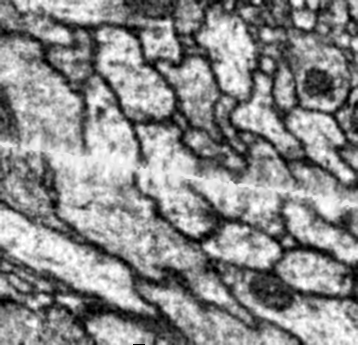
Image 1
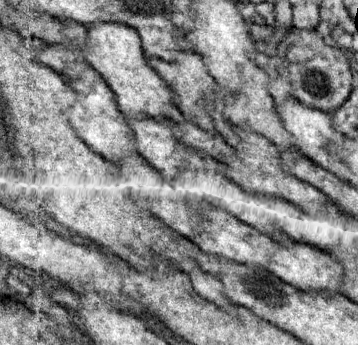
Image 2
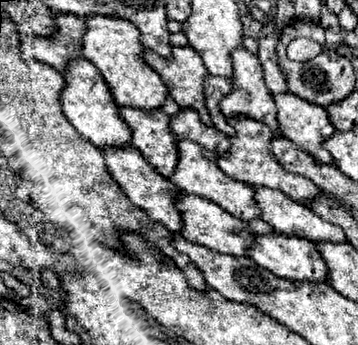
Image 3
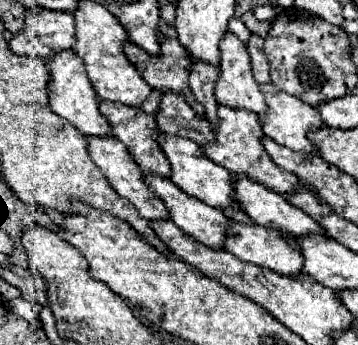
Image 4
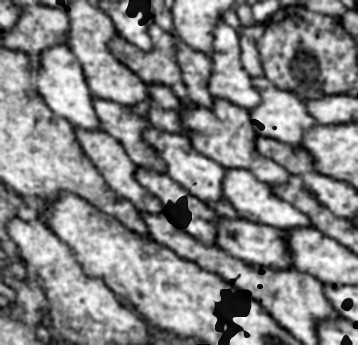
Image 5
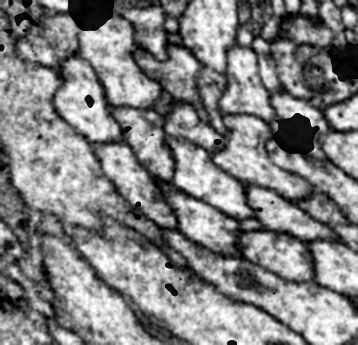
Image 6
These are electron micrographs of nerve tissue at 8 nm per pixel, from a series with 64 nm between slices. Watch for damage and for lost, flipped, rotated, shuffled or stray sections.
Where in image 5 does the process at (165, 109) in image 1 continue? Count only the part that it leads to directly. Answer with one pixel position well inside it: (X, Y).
(89, 34)

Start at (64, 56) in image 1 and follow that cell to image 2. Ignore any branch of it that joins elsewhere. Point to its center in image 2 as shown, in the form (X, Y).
(69, 58)

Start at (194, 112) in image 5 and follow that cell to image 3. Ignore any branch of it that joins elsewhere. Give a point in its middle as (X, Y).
(249, 159)

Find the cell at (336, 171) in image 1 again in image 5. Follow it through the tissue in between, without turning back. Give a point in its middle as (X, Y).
(282, 116)

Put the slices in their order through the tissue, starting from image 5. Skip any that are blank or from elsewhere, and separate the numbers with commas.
5, 4, 6, 3, 2, 1

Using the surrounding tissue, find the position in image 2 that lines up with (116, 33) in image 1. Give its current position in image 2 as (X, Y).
(117, 33)

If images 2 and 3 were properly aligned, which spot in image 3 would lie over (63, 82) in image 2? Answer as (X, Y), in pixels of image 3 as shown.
(64, 79)

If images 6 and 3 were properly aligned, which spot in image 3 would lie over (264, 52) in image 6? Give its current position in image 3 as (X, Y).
(261, 48)

